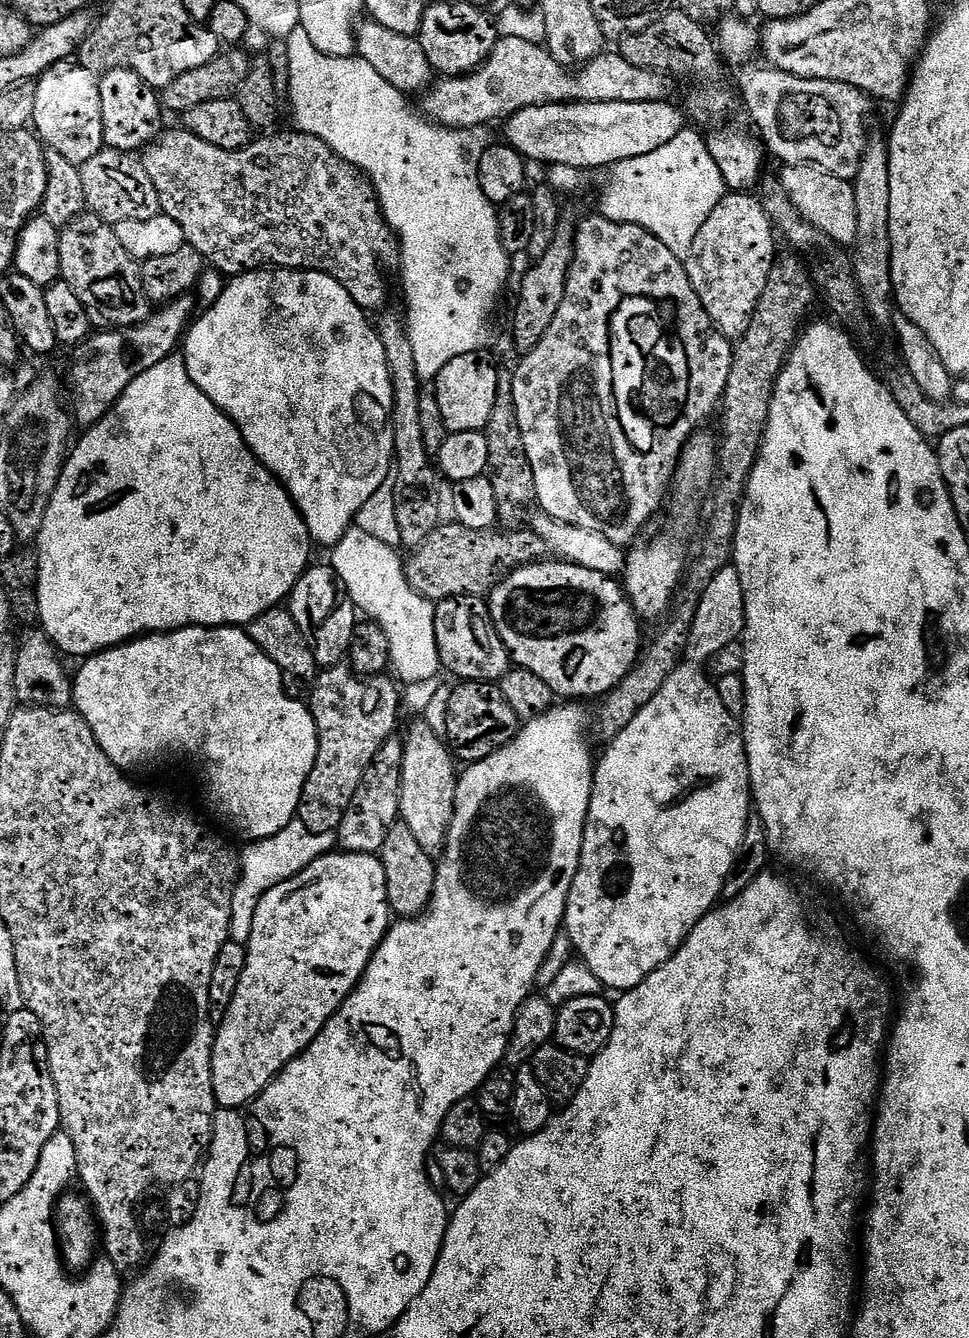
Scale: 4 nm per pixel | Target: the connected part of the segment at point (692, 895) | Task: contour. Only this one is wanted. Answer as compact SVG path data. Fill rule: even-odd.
M735 566L718 570L718 574L714 574L714 582L710 582L710 586L706 586L702 594L698 614L694 616L694 626L690 630L690 642L680 665L662 684L662 690L658 690L658 694L654 694L654 698L650 698L650 702L646 702L646 706L638 710L634 722L630 722L630 726L626 726L622 734L618 734L610 741L604 757L601 760L599 757L595 765L592 801L588 807L588 821L584 827L580 865L578 874L574 874L574 882L570 886L563 927L566 929L566 935L572 940L573 949L578 956L580 954L579 959L587 964L590 970L594 970L594 974L598 974L605 989L617 988L617 993L623 994L630 988L637 988L646 977L654 974L654 970L658 970L660 965L666 963L684 945L684 939L691 934L694 926L698 926L702 917L717 907L718 901L723 897L726 882L730 878L730 870L734 870L736 860L740 856L746 826L754 812L748 748L744 744L741 721L732 716L730 710L726 710L726 706L722 706L722 698L718 698L718 690L706 671L706 665L714 653L722 650L722 646L730 646L743 637L745 622L746 598L742 590L742 578L738 578L738 570Z

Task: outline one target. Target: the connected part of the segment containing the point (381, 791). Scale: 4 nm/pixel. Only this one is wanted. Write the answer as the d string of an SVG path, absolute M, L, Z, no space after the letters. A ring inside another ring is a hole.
M394 734L374 754L374 762L366 770L358 790L354 790L352 804L346 810L338 829L338 844L345 852L379 853L386 842L386 834L400 820L400 775L404 772L404 743Z

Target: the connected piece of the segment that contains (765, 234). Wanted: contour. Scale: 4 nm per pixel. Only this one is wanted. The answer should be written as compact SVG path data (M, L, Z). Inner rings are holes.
M732 192L714 206L714 214L706 218L694 246L684 260L684 269L706 310L710 322L733 342L750 330L758 298L766 290L772 265L778 259L778 236L759 199L748 192Z

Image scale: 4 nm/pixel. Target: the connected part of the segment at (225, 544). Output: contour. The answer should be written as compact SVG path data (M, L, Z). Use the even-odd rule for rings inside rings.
M183 355L167 356L162 362L150 366L150 370L138 374L138 378L126 386L116 405L85 432L88 433L80 441L76 440L71 445L38 537L40 579L36 581L34 589L36 604L40 607L43 631L52 637L65 657L87 658L145 634L175 632L177 628L247 626L254 618L283 605L291 597L294 586L310 567L308 559L314 549L306 522L283 484L248 449L236 423L190 378Z

